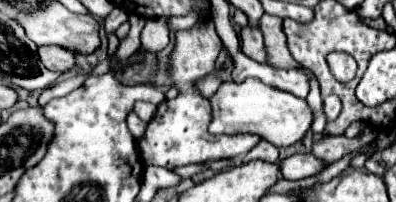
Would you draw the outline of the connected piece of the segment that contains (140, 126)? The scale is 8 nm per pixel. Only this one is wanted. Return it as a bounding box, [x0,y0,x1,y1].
[128,111,146,139]

